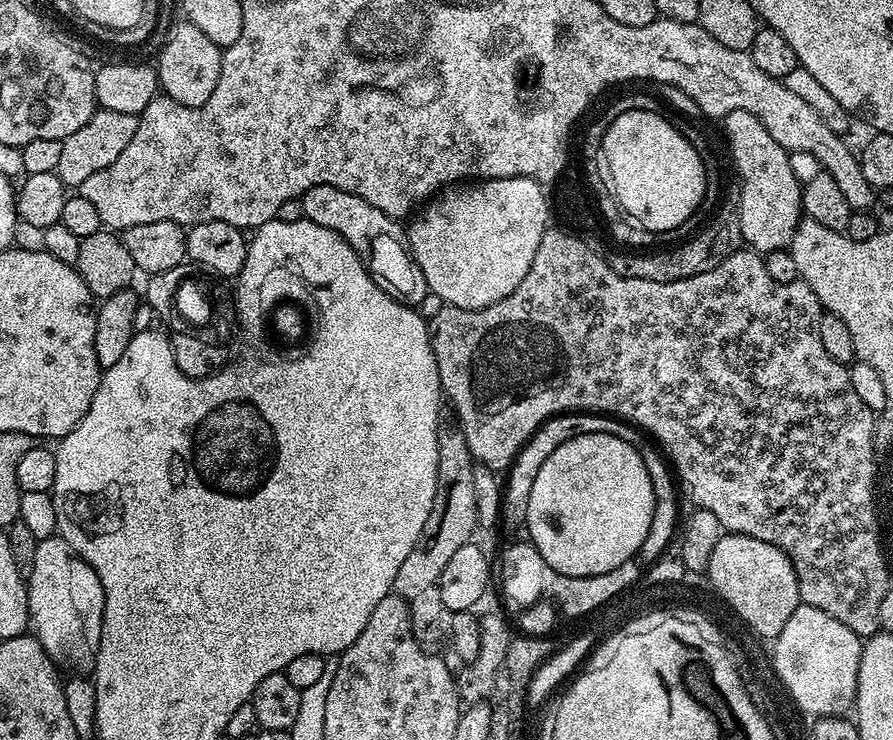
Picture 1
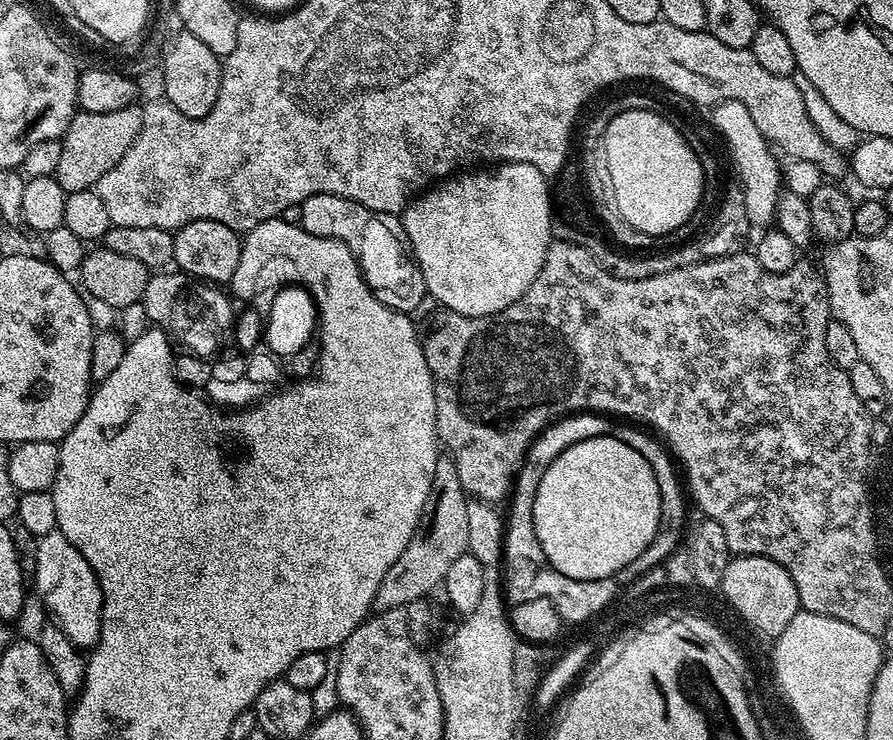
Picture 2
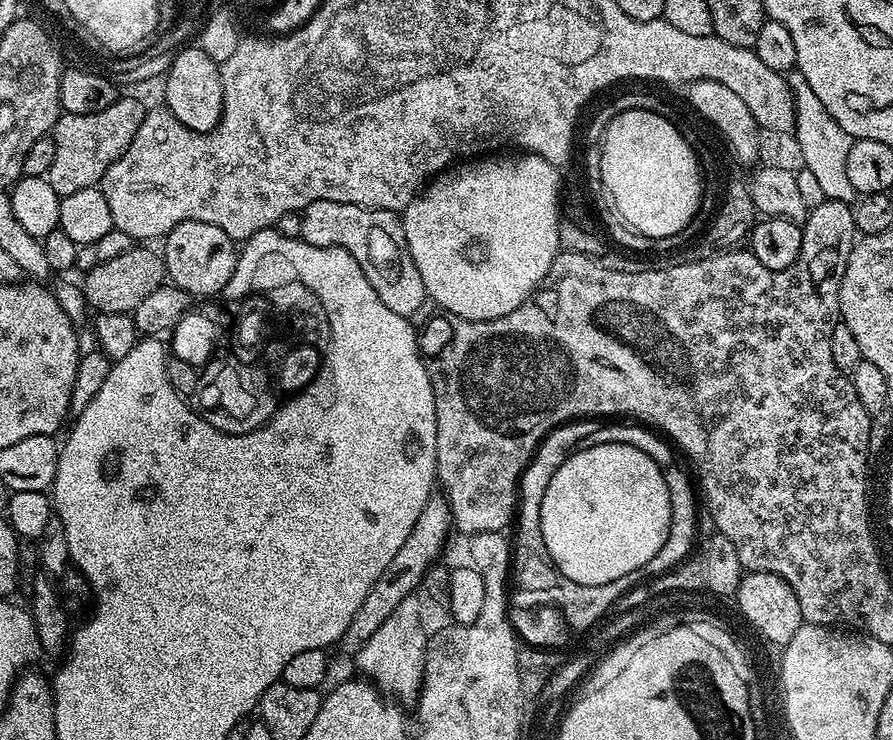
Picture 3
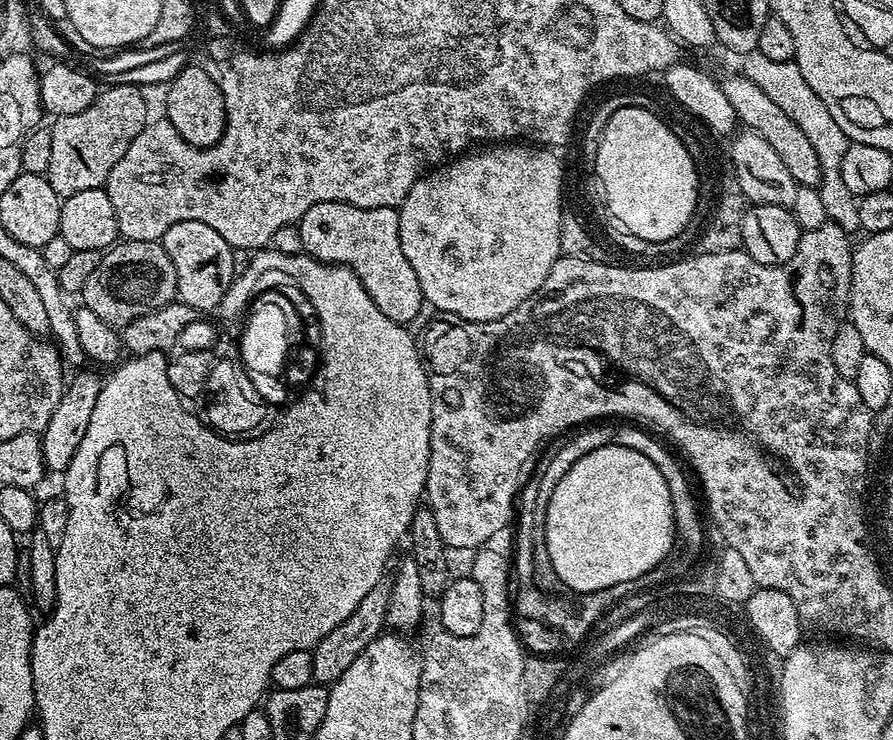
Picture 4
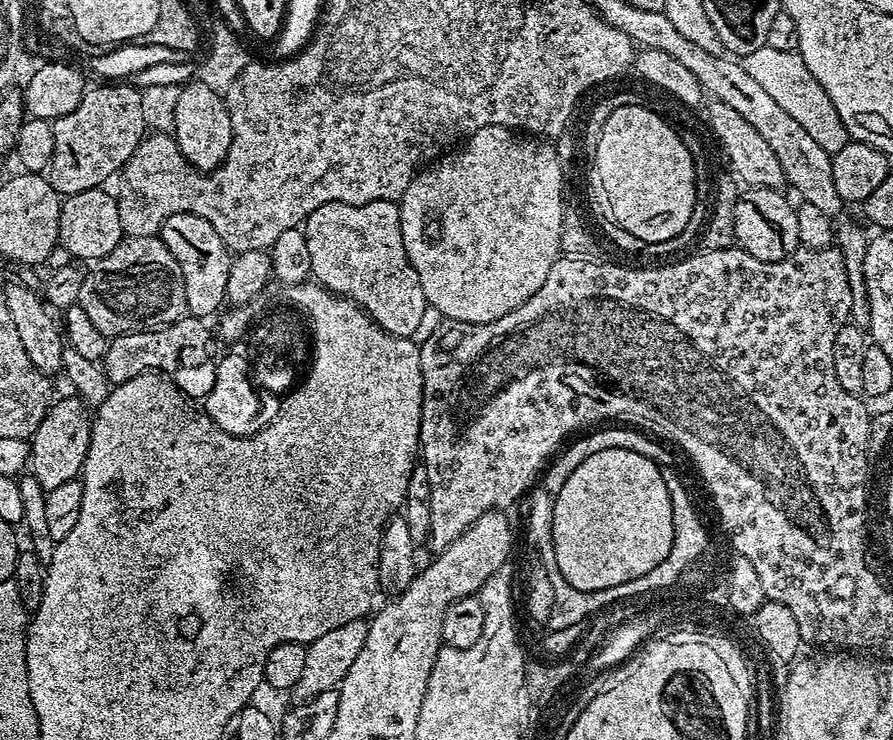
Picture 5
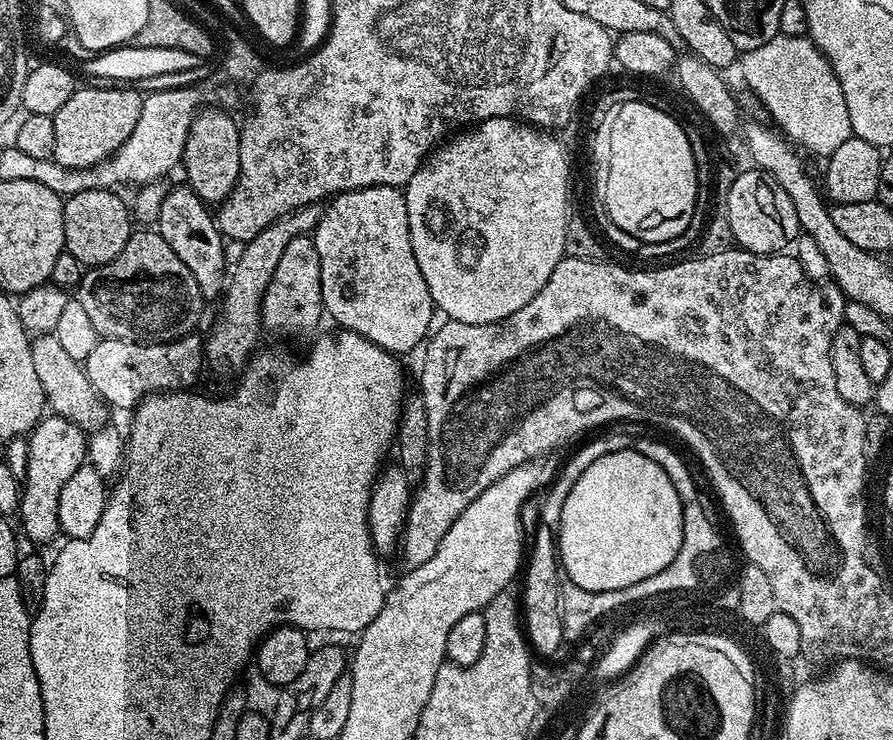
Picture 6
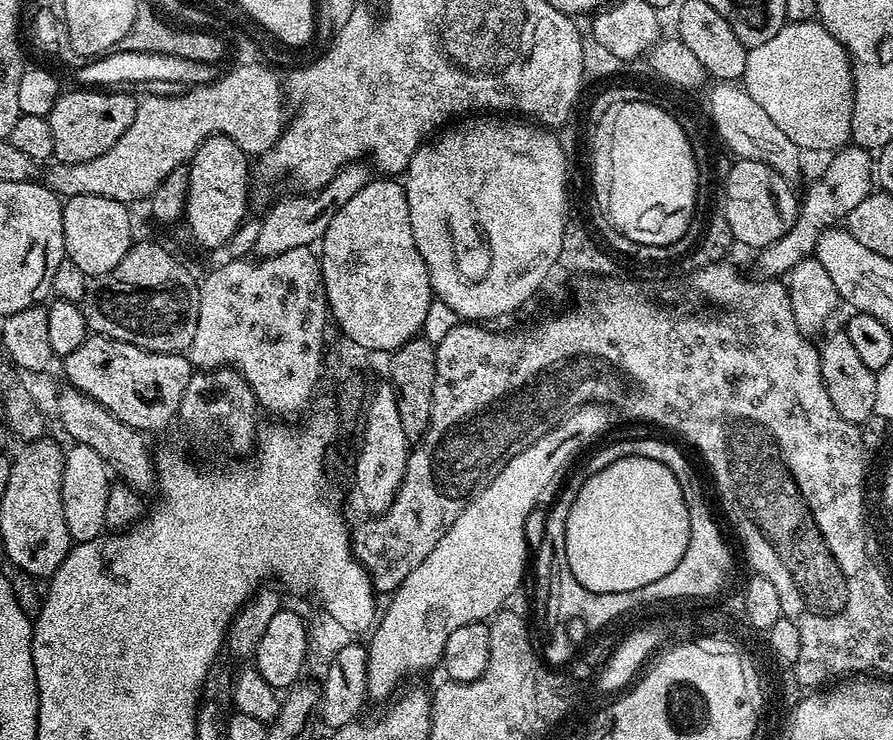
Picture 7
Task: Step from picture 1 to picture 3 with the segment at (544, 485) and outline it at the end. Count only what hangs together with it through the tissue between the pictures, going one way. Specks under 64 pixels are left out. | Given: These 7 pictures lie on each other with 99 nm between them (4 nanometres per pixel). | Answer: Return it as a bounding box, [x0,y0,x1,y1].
[540,442,670,586]

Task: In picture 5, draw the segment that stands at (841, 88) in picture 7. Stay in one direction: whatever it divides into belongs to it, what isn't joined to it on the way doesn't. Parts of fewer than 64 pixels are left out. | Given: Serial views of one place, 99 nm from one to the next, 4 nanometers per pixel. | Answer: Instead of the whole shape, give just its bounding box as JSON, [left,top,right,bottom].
[742,46,850,154]

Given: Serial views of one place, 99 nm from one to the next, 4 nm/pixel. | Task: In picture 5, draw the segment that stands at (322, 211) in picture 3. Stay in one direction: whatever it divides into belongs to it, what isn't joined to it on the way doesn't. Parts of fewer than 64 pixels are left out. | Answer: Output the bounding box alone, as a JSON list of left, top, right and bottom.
[302,200,430,338]

